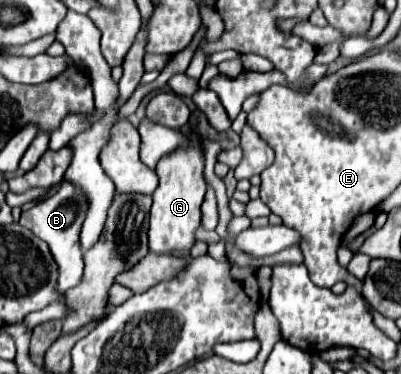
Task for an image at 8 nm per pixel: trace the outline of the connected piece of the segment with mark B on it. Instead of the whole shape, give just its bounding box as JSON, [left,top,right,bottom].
[20,181,86,295]

